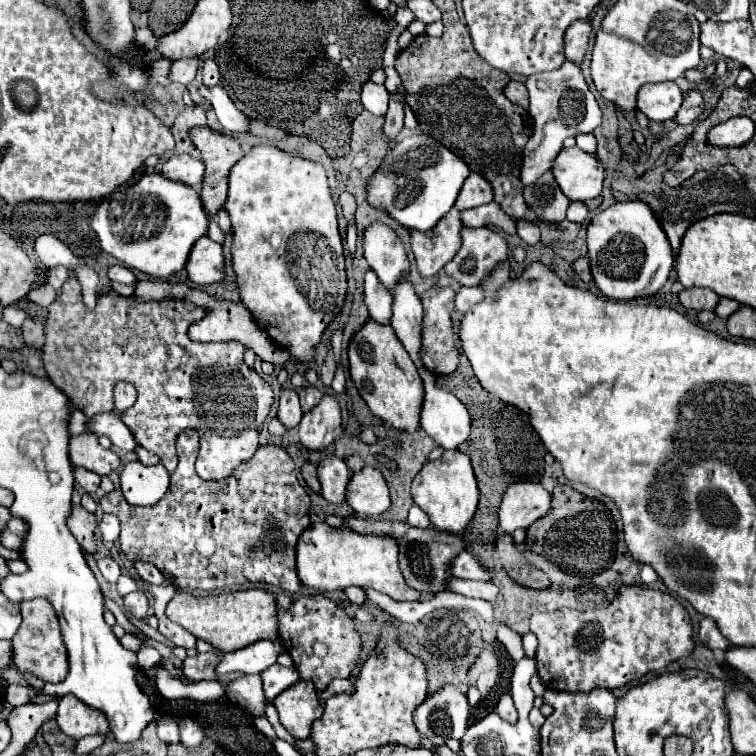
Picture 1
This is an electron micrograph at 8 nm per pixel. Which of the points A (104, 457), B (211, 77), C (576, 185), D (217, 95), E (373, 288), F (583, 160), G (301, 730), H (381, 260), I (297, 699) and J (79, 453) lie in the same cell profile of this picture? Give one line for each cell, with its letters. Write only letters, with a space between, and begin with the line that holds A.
A J
B
C F
D
E
G I
H

